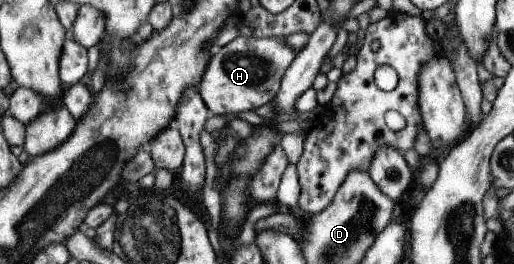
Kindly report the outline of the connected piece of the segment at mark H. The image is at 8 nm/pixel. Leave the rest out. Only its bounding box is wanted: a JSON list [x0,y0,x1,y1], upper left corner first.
[197,38,297,114]

